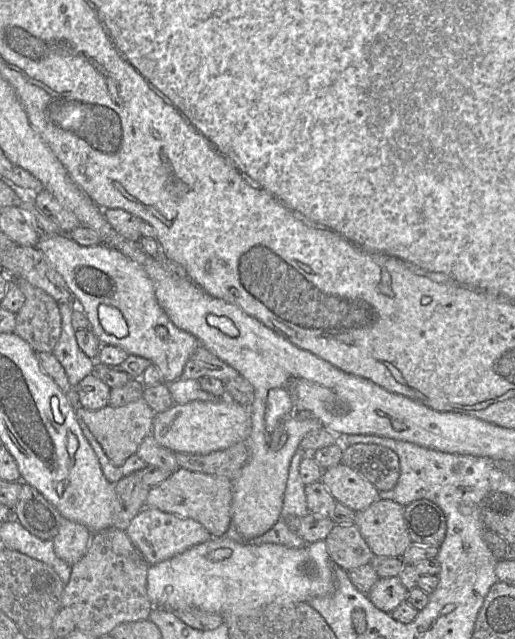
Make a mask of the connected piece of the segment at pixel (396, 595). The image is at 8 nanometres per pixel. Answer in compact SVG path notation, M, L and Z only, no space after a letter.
M398 577L379 578L367 596L376 608L385 613L392 613L406 601L408 590Z

